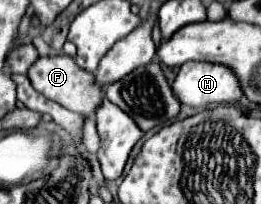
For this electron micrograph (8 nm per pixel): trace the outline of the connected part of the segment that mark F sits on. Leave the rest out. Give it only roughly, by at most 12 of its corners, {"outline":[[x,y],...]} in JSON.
{"outline":[[67,55],[39,57],[27,77],[79,115],[101,103],[95,75]]}

